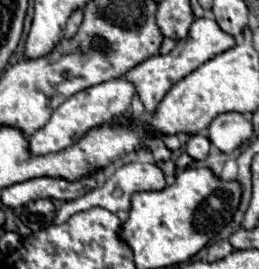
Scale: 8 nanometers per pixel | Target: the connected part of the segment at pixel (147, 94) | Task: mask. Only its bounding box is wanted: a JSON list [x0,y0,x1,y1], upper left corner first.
[125,18,235,114]

